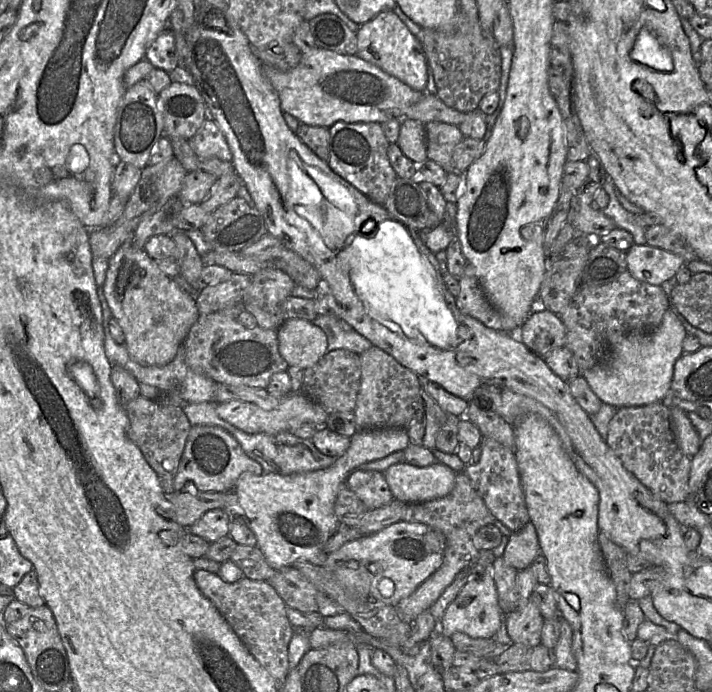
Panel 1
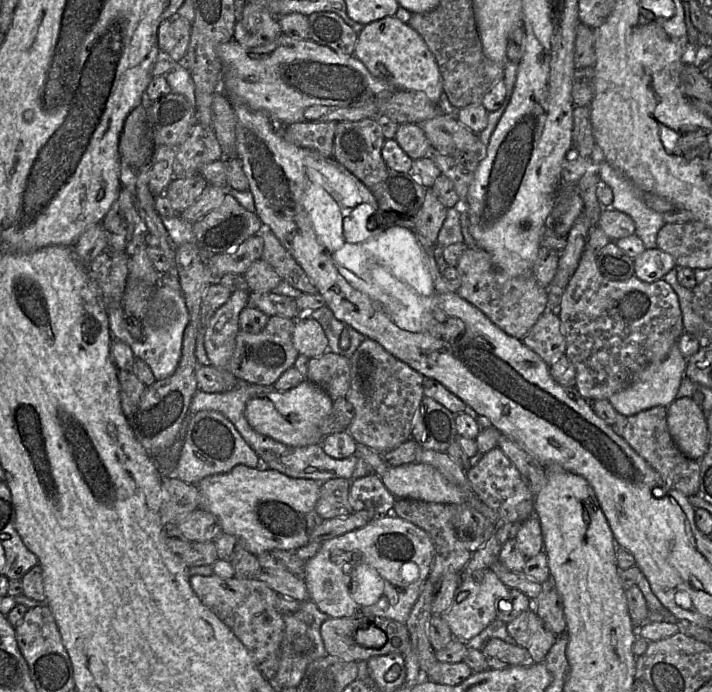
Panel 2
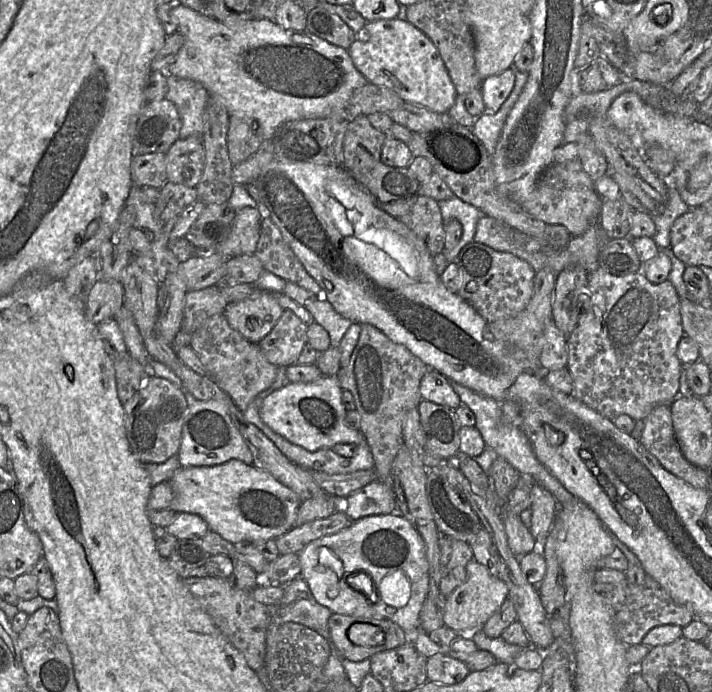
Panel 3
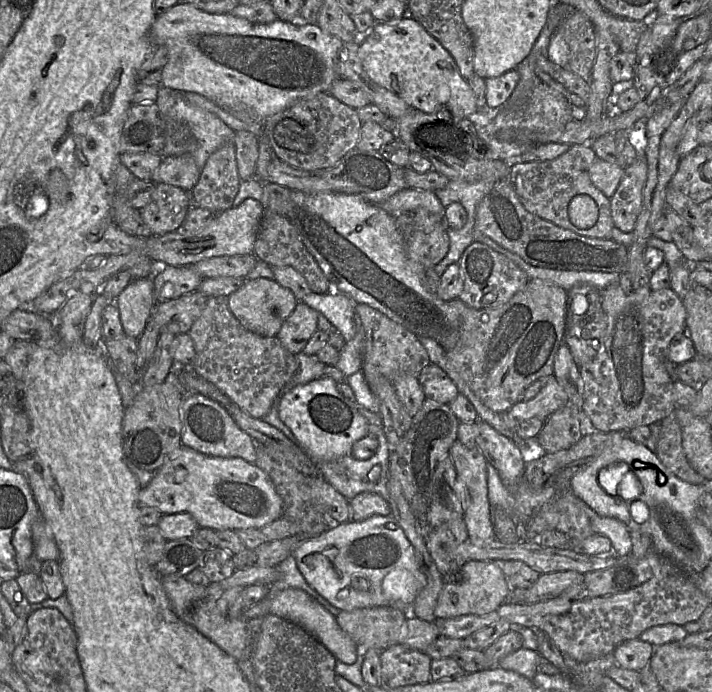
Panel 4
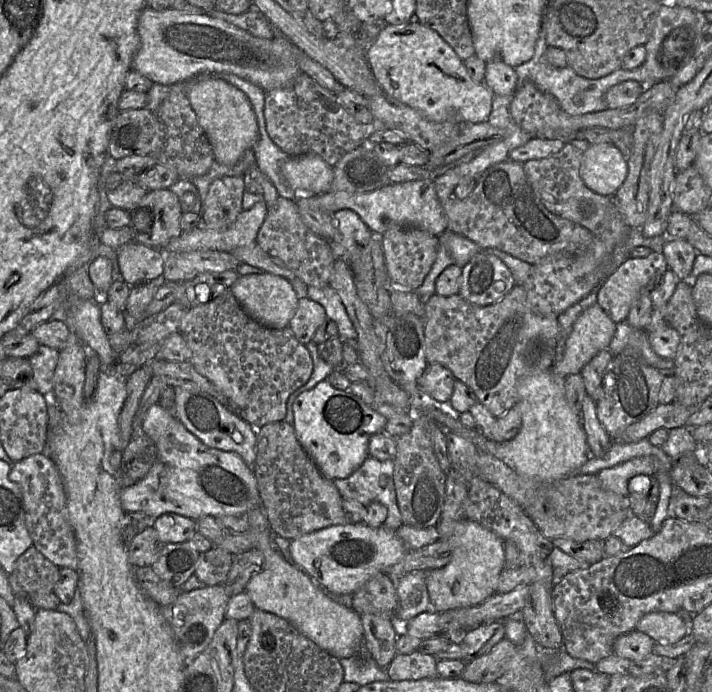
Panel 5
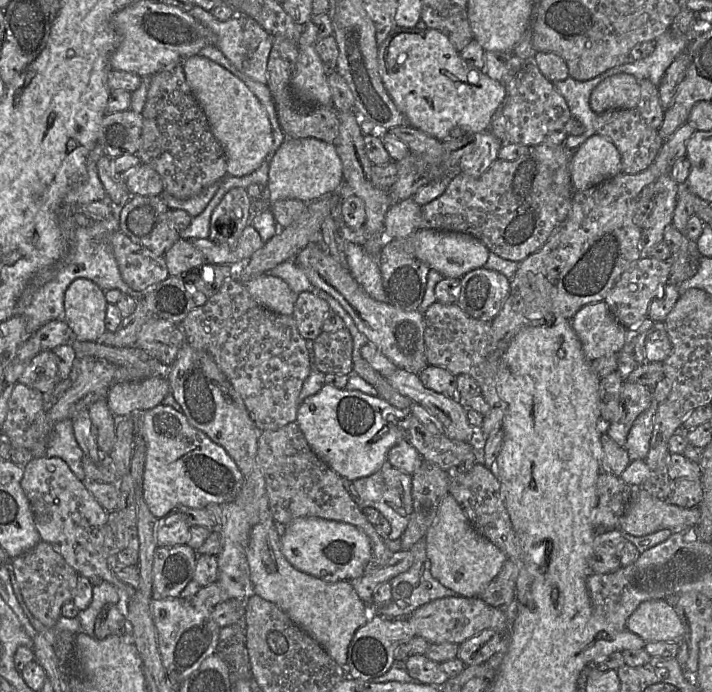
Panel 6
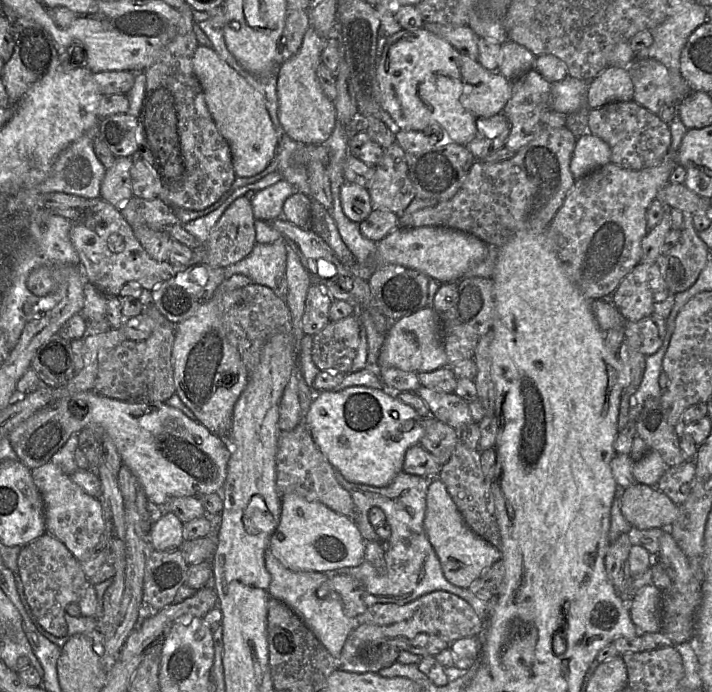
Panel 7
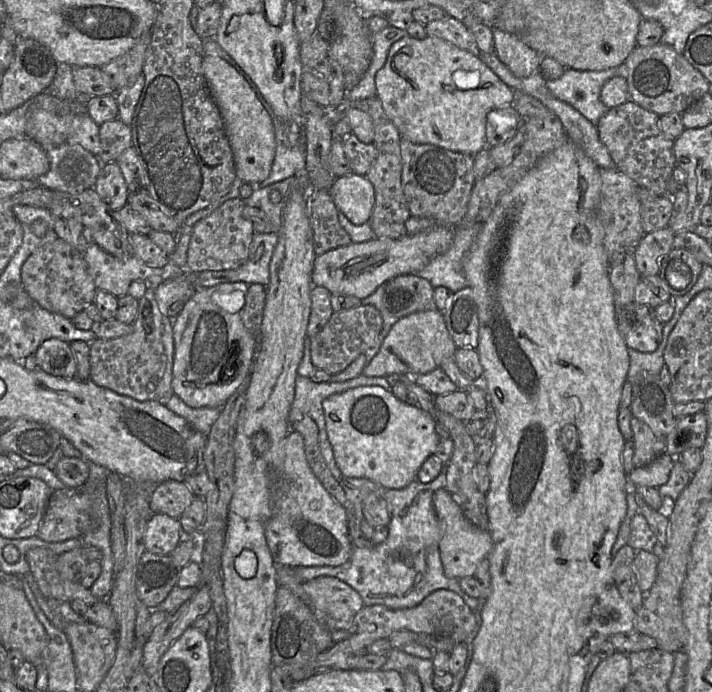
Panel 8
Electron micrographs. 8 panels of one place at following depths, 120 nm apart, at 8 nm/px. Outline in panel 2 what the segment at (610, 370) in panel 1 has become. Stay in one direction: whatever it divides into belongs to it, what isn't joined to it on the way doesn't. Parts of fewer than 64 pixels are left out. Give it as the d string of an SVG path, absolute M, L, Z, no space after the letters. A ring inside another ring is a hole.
M674 344L663 361L651 364L642 370L631 385L613 394L608 399L609 403L619 414L626 417L657 406L668 407L676 399L681 381L685 377L686 361L678 344Z

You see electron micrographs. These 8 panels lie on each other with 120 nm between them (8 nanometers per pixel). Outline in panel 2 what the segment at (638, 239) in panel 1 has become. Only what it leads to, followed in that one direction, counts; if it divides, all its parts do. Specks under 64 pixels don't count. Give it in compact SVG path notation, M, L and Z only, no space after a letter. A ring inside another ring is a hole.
M606 161L599 164L601 182L613 191L613 202L605 209L618 210L630 216L635 223L635 235L643 241L646 249L657 248L657 234L665 225L663 214L649 208L635 193L635 187Z

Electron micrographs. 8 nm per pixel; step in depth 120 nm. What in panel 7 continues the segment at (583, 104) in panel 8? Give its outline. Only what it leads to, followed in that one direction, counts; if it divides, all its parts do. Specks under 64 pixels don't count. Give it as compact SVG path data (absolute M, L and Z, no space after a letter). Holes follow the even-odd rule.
M568 75L559 82L551 83L550 108L567 115L580 110L587 105L589 82Z

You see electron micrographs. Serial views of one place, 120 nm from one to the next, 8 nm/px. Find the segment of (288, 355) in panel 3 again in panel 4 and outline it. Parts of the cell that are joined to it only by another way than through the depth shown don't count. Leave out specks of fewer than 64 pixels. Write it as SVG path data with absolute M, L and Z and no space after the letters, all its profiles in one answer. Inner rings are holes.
M303 301L285 320L276 337L281 345L293 355L303 351L309 339L318 330L318 311Z

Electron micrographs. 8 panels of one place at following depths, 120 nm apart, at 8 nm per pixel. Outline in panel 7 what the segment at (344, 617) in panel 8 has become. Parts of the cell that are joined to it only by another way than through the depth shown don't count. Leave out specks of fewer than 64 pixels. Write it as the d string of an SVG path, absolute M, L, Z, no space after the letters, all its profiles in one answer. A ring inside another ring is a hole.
M330 575L328 581L318 589L318 596L325 597L330 592L338 595L345 614L351 619L356 619L365 612L367 606L363 600L361 584L351 575Z

